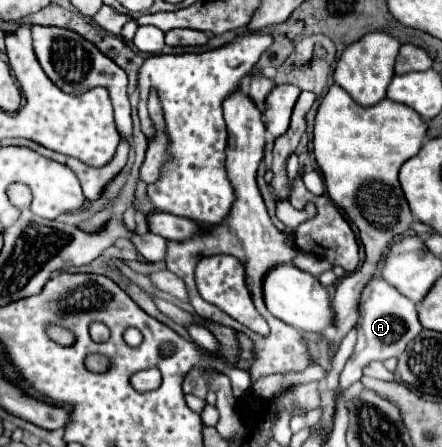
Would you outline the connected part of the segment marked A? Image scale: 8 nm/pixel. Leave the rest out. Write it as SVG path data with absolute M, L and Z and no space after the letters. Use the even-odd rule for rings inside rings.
M373 277L367 287L363 289L361 303L359 303L359 321L357 321L357 345L355 353L347 361L341 377L339 377L339 387L337 393L343 395L345 389L349 389L353 383L361 379L361 369L369 361L385 361L389 357L399 357L407 343L417 337L421 331L421 323L417 319L417 309L415 303L407 297L403 297L397 289L393 289L383 277Z

